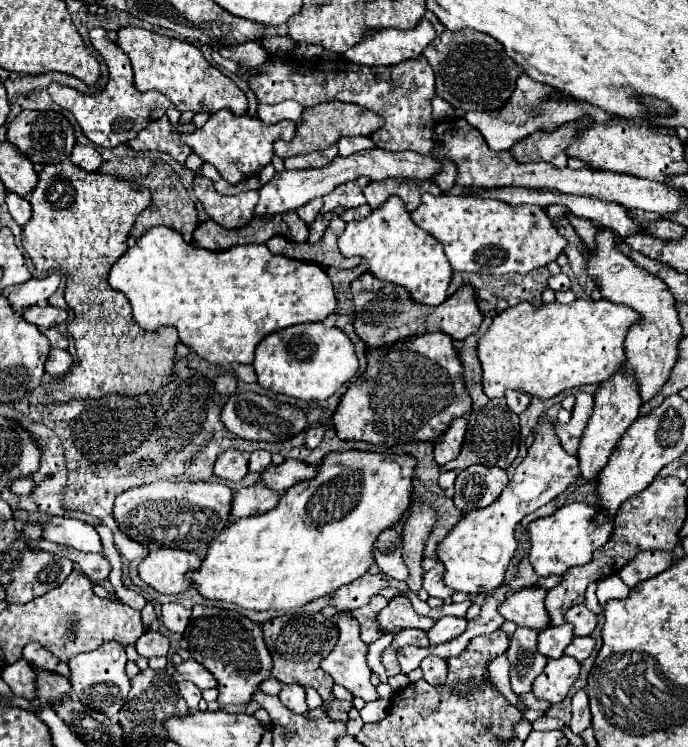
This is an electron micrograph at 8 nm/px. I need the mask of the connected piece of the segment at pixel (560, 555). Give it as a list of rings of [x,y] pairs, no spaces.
[[[574,502],[574,504],[566,504],[566,506],[558,508],[552,516],[538,518],[530,524],[528,534],[530,534],[532,548],[530,548],[528,560],[538,576],[542,576],[542,578],[548,578],[552,574],[562,576],[570,568],[584,566],[592,560],[592,552],[596,548],[602,548],[608,542],[608,536],[612,532],[610,522],[604,526],[598,526],[594,522],[596,512],[598,512],[596,506],[586,506],[586,504]]]

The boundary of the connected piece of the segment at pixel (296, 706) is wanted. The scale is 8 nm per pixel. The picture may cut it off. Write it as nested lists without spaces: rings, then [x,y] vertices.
[[[300,684],[282,686],[282,690],[280,690],[278,696],[280,696],[282,704],[286,704],[292,712],[296,712],[296,714],[306,714],[308,712],[306,694],[304,694],[304,688]]]

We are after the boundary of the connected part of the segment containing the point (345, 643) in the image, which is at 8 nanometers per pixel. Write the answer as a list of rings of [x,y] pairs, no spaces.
[[[340,612],[334,616],[334,624],[340,632],[338,636],[338,642],[334,646],[334,650],[328,654],[328,658],[322,660],[322,668],[334,678],[334,684],[340,684],[344,686],[346,690],[350,690],[354,696],[366,700],[366,702],[372,702],[378,698],[378,692],[376,688],[372,686],[370,682],[370,668],[366,664],[366,652],[368,652],[368,646],[360,640],[360,628],[358,628],[358,622],[354,620],[352,612]]]

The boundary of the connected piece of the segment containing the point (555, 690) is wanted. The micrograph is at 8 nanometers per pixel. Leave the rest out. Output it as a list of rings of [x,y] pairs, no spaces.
[[[570,656],[548,660],[544,672],[534,680],[532,692],[538,700],[558,704],[568,696],[568,690],[572,688],[578,672],[580,672],[580,662]]]

